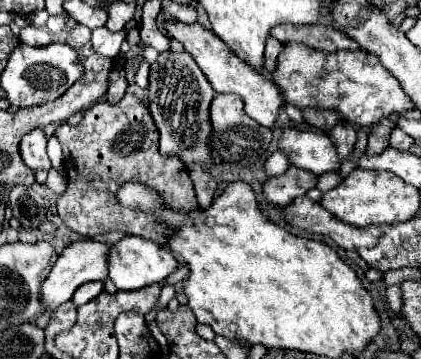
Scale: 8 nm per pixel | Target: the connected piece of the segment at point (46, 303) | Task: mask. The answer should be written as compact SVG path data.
M79 240L79 242L73 242L69 244L61 256L57 258L51 274L47 276L45 284L41 286L41 300L43 300L43 308L45 312L41 314L41 318L37 318L37 326L39 328L45 328L47 322L49 322L49 316L47 312L49 310L55 310L59 304L63 304L65 300L71 300L73 298L73 292L85 284L85 282L91 282L91 280L105 280L107 278L107 268L105 268L105 252L109 252L109 244L101 244L101 242L95 242L95 240Z

